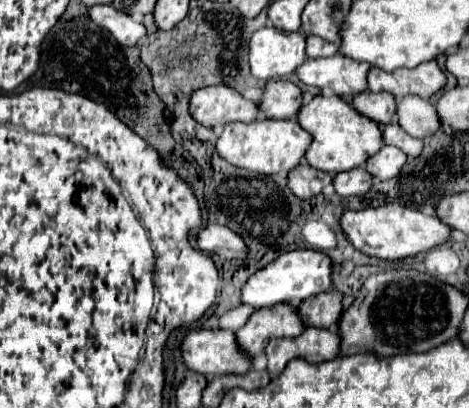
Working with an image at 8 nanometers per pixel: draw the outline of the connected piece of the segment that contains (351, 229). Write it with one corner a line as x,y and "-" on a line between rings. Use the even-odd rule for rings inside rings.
388,203
382,207
368,207
368,209
358,209
358,211
346,211
340,217
340,227
356,251
370,255
370,257
386,259
386,261
414,257
450,239
450,227
442,225
438,217
424,215
416,209
406,209
398,203

